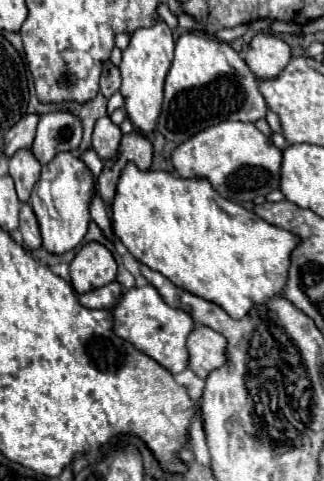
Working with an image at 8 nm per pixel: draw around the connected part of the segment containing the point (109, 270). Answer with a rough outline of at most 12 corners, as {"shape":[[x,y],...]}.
{"shape":[[101,243],[73,257],[73,289],[87,293],[117,277],[117,263]]}

